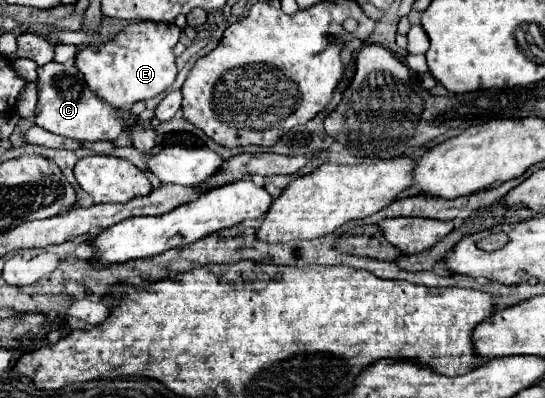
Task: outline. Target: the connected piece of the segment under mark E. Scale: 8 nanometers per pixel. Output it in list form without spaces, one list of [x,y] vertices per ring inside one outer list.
[[[132,22],[106,44],[94,44],[80,50],[76,66],[84,74],[92,92],[110,100],[110,104],[118,108],[130,108],[134,102],[150,100],[174,84],[178,76],[174,46],[178,40],[180,28],[176,24]]]

